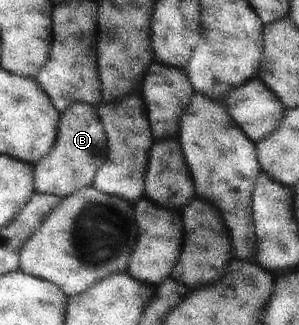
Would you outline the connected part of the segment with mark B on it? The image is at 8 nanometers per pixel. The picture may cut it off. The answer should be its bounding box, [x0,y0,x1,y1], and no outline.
[35,102,108,198]

